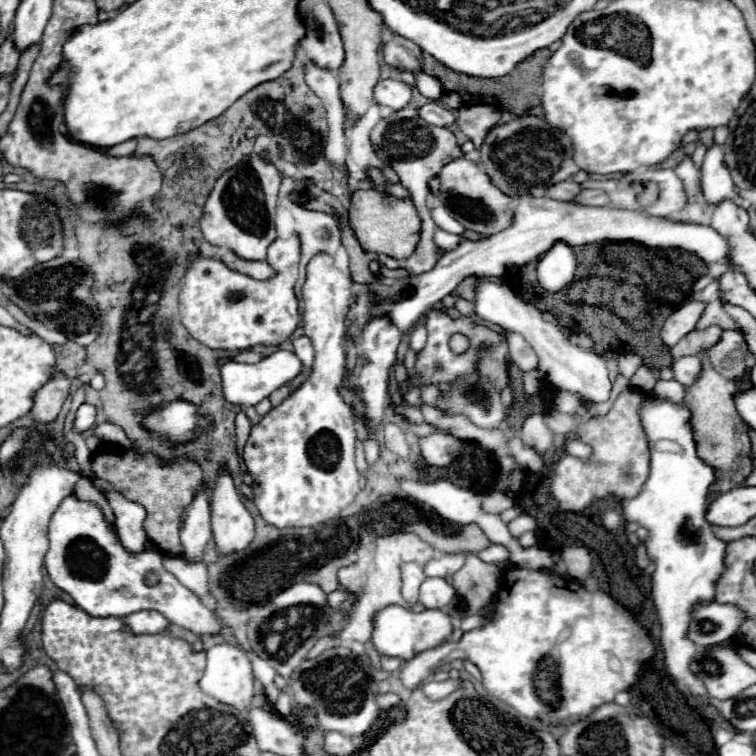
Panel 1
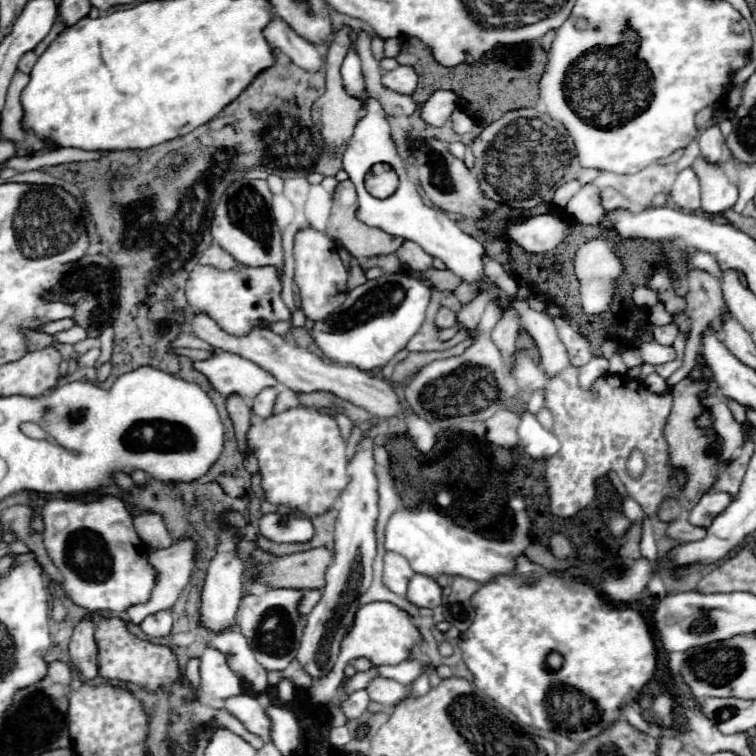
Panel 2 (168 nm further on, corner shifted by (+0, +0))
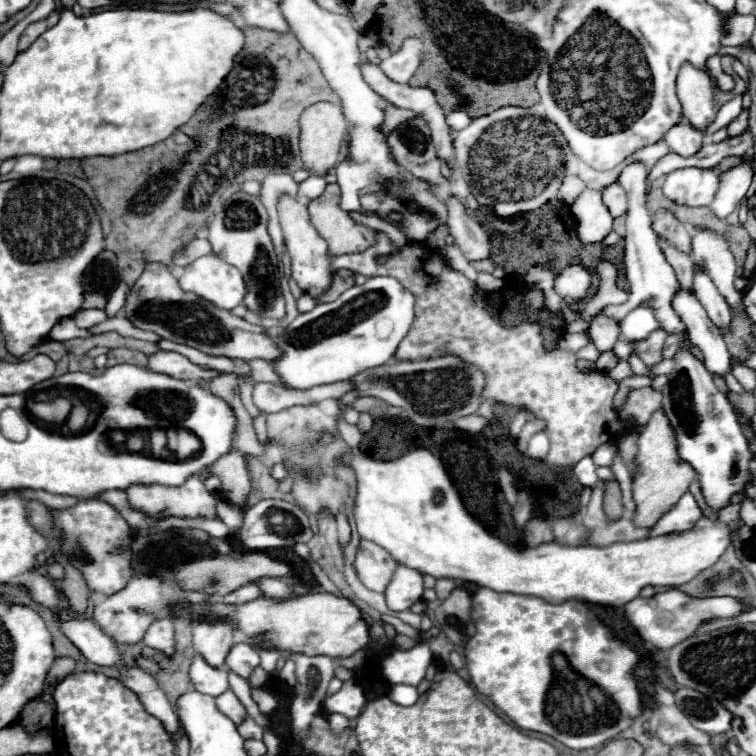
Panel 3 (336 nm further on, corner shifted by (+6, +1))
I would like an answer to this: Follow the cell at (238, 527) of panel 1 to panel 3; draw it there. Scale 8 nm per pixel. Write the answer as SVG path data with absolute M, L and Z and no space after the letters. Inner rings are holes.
M194 621L192 635L194 635L196 653L202 655L212 667L224 667L232 645L240 641L236 629L226 621L220 621L216 625L206 621Z

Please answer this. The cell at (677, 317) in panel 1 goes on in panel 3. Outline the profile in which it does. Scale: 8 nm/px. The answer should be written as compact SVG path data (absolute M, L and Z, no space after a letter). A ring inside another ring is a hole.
M658 329L658 331L654 331L648 339L638 341L634 353L636 353L648 367L652 367L652 365L656 365L656 363L660 363L660 361L664 359L664 357L662 357L664 339L666 339L666 333L664 333L662 329Z

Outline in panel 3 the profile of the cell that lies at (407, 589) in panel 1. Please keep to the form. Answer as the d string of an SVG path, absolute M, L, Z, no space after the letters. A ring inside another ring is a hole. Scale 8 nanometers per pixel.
M360 541L356 559L354 559L354 569L358 579L372 591L382 593L392 579L392 573L396 571L396 561L392 555L382 549L380 545L372 541Z

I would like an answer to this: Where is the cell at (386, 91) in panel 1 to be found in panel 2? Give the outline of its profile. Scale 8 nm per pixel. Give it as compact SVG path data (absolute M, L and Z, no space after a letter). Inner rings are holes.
M398 66L382 76L382 86L398 94L414 94L418 86L418 76L410 66Z

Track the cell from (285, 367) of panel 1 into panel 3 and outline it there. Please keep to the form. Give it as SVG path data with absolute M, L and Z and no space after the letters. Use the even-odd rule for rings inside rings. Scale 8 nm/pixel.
M156 351L156 353L148 355L146 367L152 369L152 371L156 371L156 373L166 373L166 375L170 375L170 377L190 379L190 381L198 381L198 379L210 381L212 377L220 375L220 373L216 373L216 371L202 369L202 367L190 363L184 355L172 353L172 351Z

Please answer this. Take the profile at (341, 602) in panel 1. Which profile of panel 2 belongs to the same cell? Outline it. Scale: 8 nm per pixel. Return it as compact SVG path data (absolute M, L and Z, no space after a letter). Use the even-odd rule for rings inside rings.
M308 590L308 592L304 594L304 600L300 602L300 612L302 612L302 614L308 614L308 612L318 604L320 598L322 598L322 592L320 592L320 590Z

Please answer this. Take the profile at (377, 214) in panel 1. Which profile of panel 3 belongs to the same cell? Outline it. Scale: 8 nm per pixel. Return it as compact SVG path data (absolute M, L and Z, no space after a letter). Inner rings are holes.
M326 185L324 193L308 205L312 225L328 243L332 257L342 253L358 253L374 243L374 231L352 221L348 213L340 209L340 187Z

